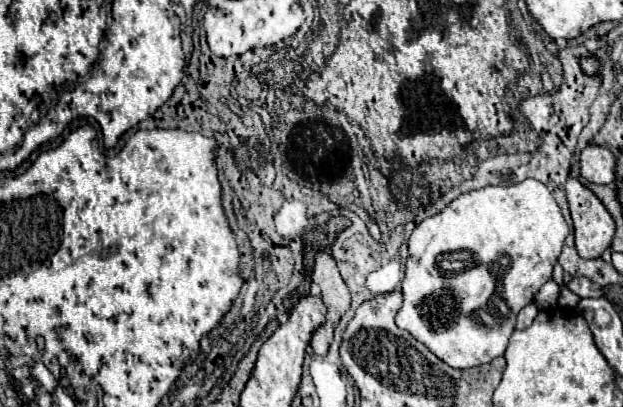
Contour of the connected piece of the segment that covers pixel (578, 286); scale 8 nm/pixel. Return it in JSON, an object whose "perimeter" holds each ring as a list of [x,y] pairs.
{"perimeter":[[[573,278],[567,288],[573,290],[575,294],[579,294],[581,298],[601,298],[603,290],[593,290],[591,286],[593,286],[593,282],[587,278]]]}

